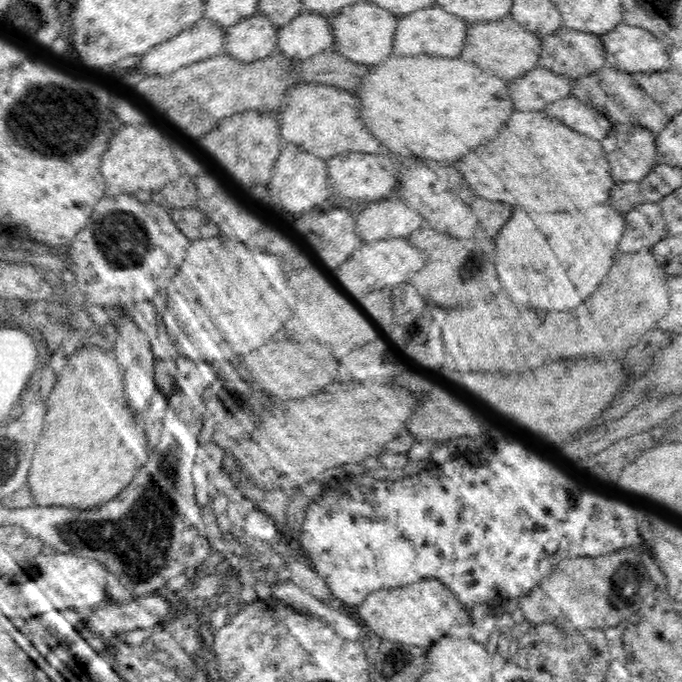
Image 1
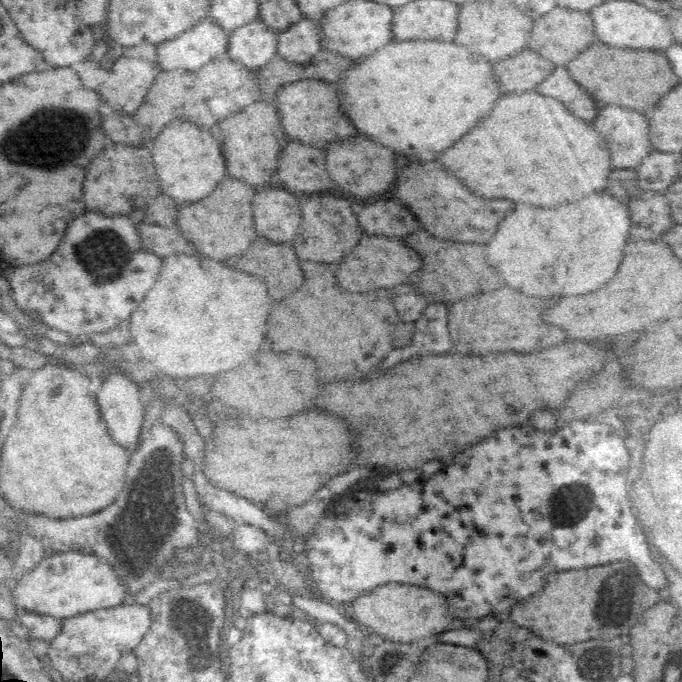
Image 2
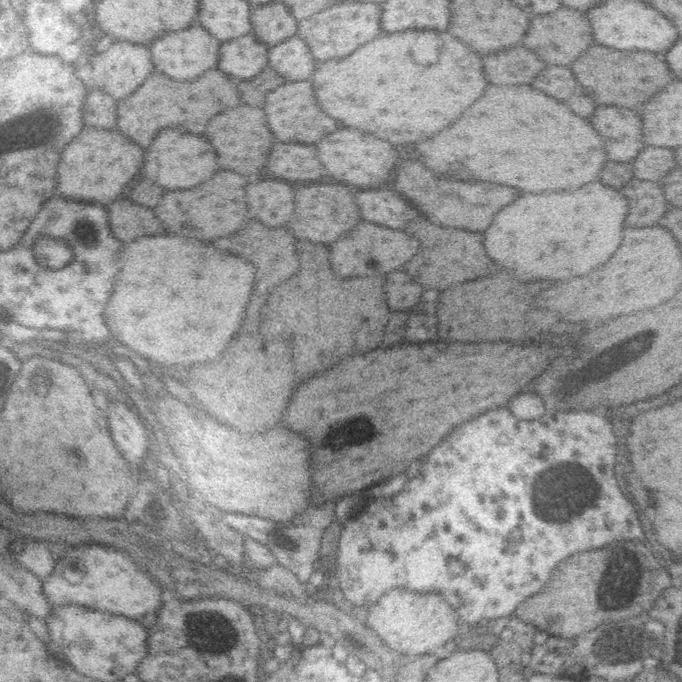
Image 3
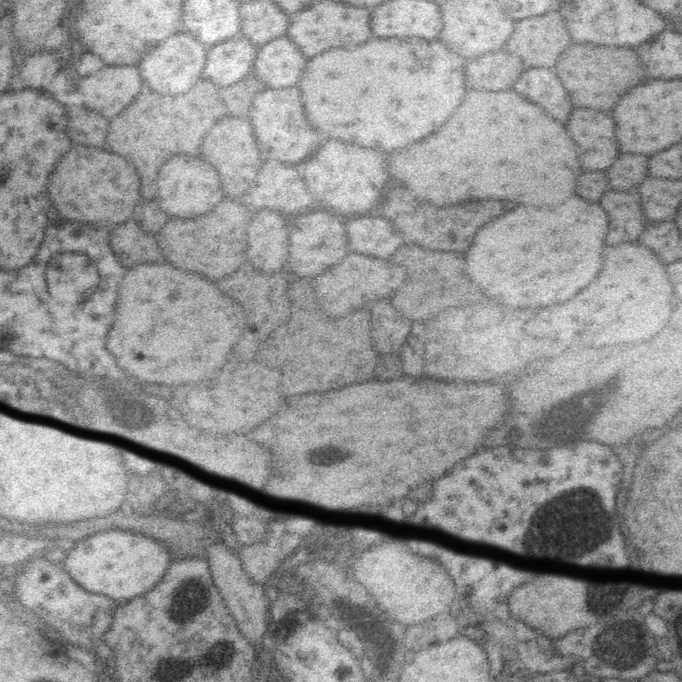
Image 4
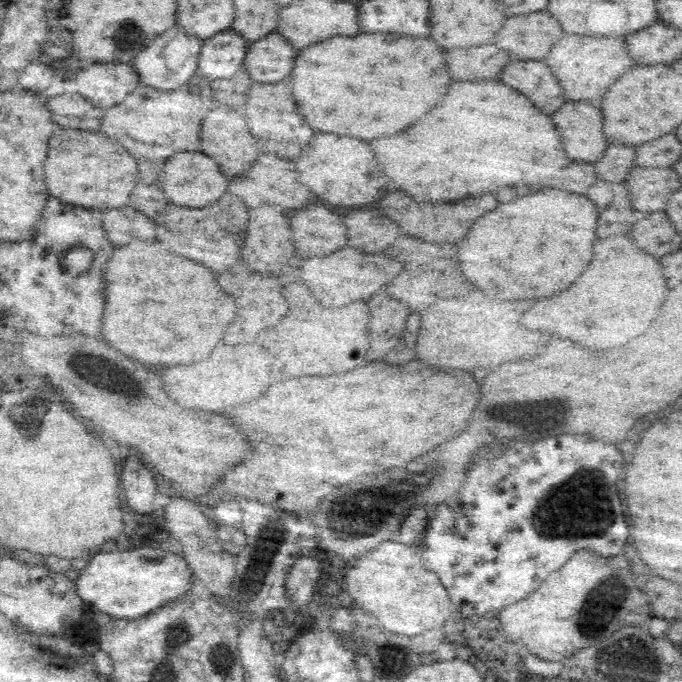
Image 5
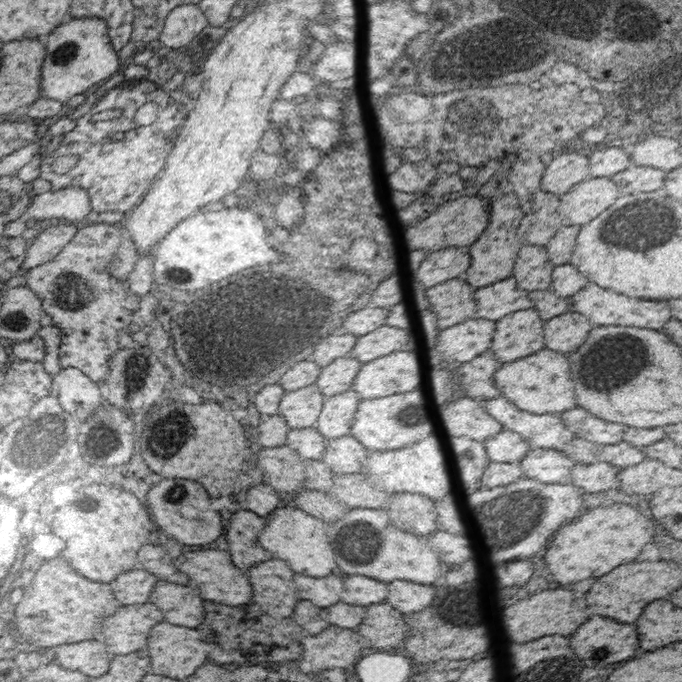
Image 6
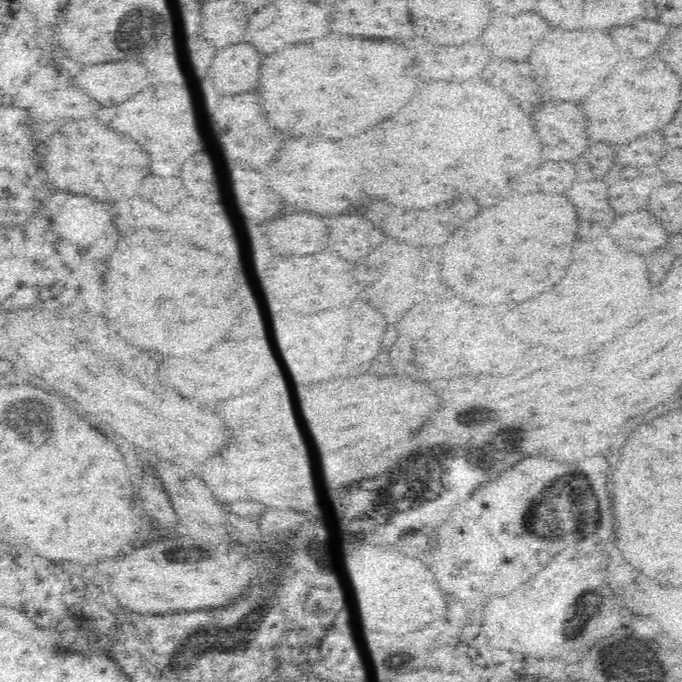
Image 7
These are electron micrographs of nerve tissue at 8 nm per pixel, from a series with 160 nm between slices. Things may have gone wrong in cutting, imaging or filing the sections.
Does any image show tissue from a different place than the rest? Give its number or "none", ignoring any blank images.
6

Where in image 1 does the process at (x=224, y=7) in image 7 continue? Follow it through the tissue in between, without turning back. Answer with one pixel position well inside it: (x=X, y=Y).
(x=280, y=3)

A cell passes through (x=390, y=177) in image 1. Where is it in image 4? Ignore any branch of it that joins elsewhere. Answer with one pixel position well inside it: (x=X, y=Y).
(x=351, y=181)

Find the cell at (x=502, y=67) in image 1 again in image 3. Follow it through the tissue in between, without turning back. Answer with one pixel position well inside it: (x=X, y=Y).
(x=485, y=19)

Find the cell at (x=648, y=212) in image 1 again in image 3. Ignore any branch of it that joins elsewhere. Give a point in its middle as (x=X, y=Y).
(x=648, y=206)

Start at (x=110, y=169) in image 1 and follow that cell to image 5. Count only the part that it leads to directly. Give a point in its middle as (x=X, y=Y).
(x=76, y=171)

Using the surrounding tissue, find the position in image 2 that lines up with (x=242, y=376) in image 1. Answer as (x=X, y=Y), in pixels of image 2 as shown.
(x=240, y=392)

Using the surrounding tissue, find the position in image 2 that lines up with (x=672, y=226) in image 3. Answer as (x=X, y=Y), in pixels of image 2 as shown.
(x=666, y=239)

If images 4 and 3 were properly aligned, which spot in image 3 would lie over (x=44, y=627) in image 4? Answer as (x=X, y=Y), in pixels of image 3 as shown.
(x=51, y=641)

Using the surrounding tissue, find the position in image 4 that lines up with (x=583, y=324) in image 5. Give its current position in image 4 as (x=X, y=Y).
(x=581, y=332)

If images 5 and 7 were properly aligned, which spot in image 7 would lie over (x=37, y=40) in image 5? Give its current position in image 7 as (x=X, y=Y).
(x=45, y=38)

